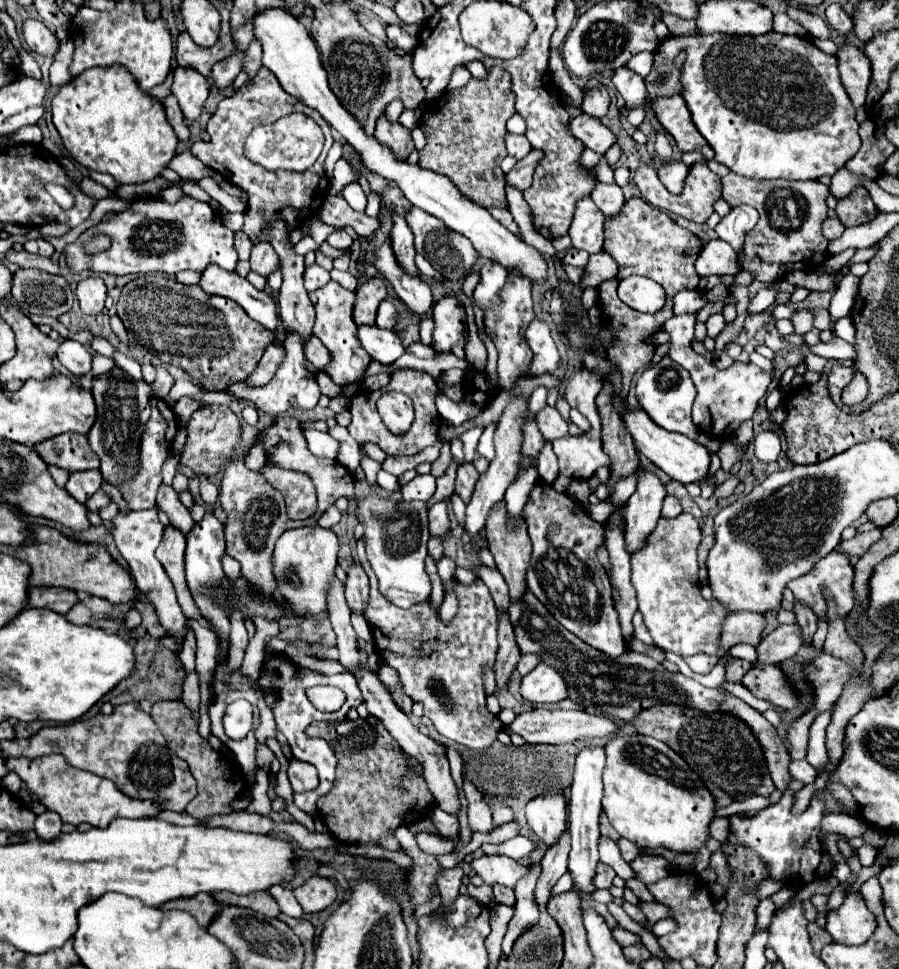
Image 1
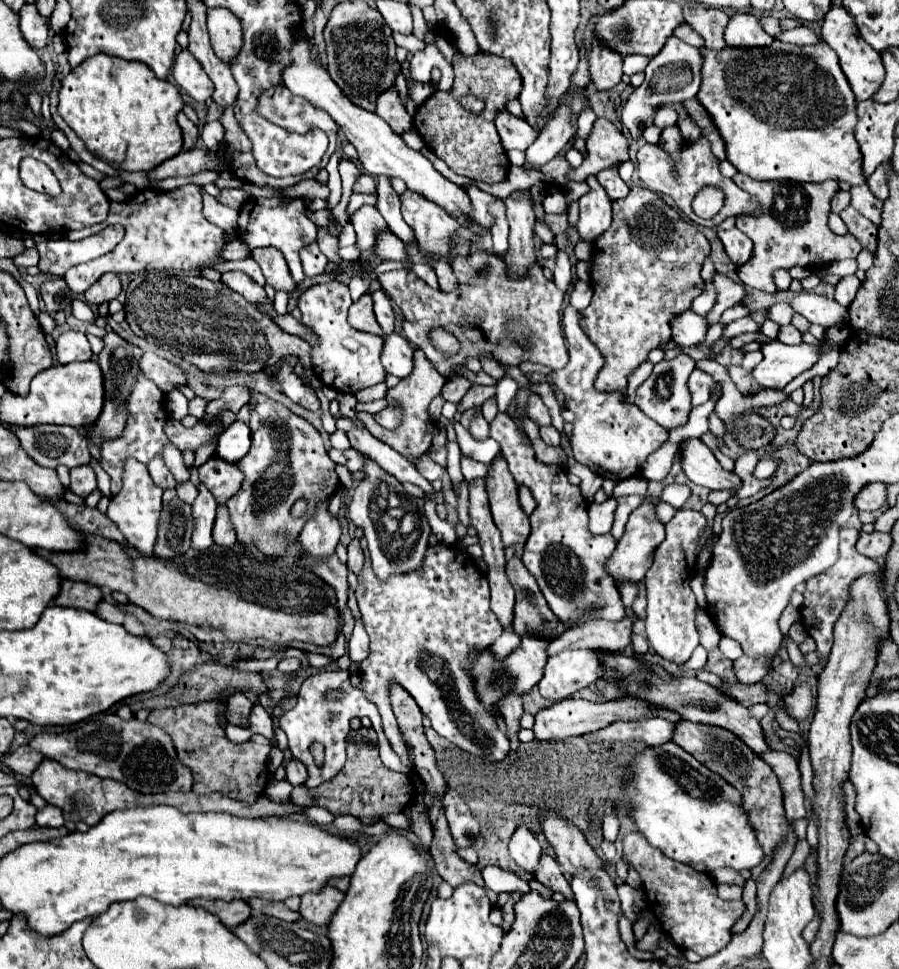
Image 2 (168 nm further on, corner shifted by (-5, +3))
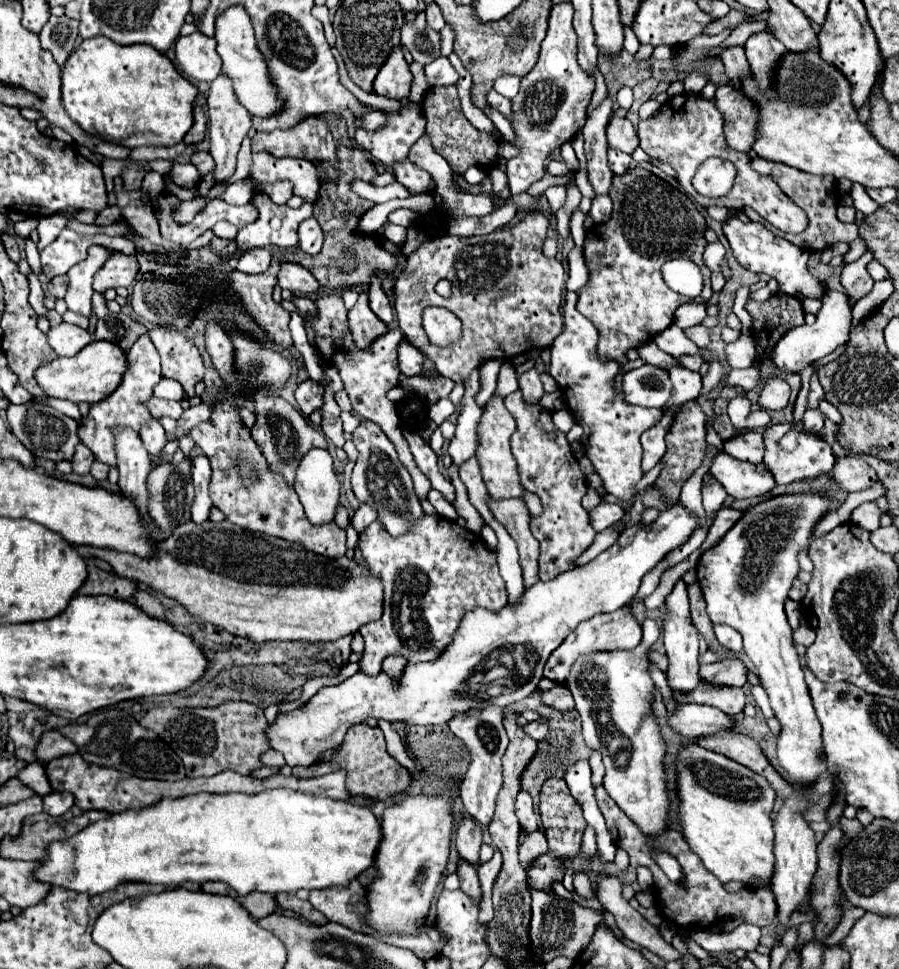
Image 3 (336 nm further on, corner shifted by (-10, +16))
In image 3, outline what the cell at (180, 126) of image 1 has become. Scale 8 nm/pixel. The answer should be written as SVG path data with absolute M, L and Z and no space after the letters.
M195 108L195 124L191 126L191 130L187 132L187 136L183 138L187 144L197 144L205 140L205 130L207 130L207 116L203 112L203 108Z

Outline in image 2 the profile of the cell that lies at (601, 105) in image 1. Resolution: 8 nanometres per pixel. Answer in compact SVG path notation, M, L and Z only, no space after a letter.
M592 39L590 51L590 77L598 91L612 89L622 77L622 57L600 45L596 39Z

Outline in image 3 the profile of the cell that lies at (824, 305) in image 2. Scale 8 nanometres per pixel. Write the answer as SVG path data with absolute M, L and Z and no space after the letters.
M731 218L727 224L723 224L723 233L728 240L730 248L736 260L751 272L765 272L771 278L775 278L781 284L783 294L803 294L807 298L823 298L825 288L823 284L809 274L807 270L807 260L809 252L797 248L795 244L787 242L785 238L779 238L771 234L763 224L759 222L741 222L739 218Z

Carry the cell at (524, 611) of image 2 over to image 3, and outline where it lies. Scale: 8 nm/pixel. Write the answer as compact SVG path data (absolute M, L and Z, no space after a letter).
M487 496L487 506L491 508L493 516L497 522L501 522L507 532L511 534L511 538L517 542L519 546L519 554L521 554L521 566L523 566L523 578L525 578L525 586L533 586L535 582L539 582L539 566L537 566L537 558L539 558L539 544L533 538L531 530L529 530L529 510L525 506L525 502L521 498L509 498L509 500L493 500L491 496Z

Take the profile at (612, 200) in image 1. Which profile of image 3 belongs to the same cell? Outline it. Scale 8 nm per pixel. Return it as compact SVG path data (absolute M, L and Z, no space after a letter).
M609 148L609 168L615 174L623 174L631 166L631 156L625 152L617 152L615 148Z

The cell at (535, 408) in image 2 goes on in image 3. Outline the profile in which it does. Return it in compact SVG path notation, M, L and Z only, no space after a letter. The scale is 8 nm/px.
M531 368L519 376L519 390L527 404L537 404L539 398L545 394L539 372L535 368Z

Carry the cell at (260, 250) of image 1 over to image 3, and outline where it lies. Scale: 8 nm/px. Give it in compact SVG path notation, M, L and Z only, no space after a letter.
M281 264L281 270L279 270L279 286L281 288L287 288L291 292L297 292L297 294L313 294L313 292L321 292L321 286L319 282L313 278L313 274L299 266L299 264Z

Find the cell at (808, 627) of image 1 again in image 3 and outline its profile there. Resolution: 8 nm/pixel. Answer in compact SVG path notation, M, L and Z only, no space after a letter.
M799 626L797 630L793 630L793 642L795 644L809 646L809 644L813 644L813 640L815 640L815 632L807 626Z

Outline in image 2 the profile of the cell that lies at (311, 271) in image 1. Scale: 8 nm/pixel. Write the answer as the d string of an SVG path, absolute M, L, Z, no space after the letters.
M312 243L308 247L304 247L300 251L300 257L302 257L302 267L304 267L304 273L306 277L318 277L326 271L326 265L328 265L328 259L326 255L318 249L318 243Z

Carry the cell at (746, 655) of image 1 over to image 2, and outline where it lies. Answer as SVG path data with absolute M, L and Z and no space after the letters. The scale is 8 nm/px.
M722 637L722 641L720 641L720 651L724 653L726 659L732 659L732 661L742 655L740 643L738 643L738 641L732 641L732 639L728 639L728 637Z

